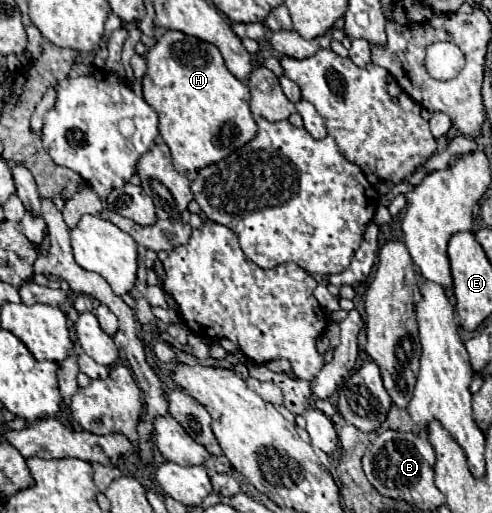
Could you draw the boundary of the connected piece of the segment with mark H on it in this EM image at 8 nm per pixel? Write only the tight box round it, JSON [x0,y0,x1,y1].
[142,31,256,171]

